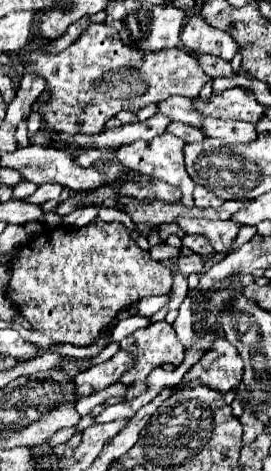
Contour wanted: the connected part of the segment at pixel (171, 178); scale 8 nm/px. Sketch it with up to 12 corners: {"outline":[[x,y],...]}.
{"outline":[[171,133],[117,149],[133,171],[181,189],[193,207],[195,181],[183,163],[183,141]]}

